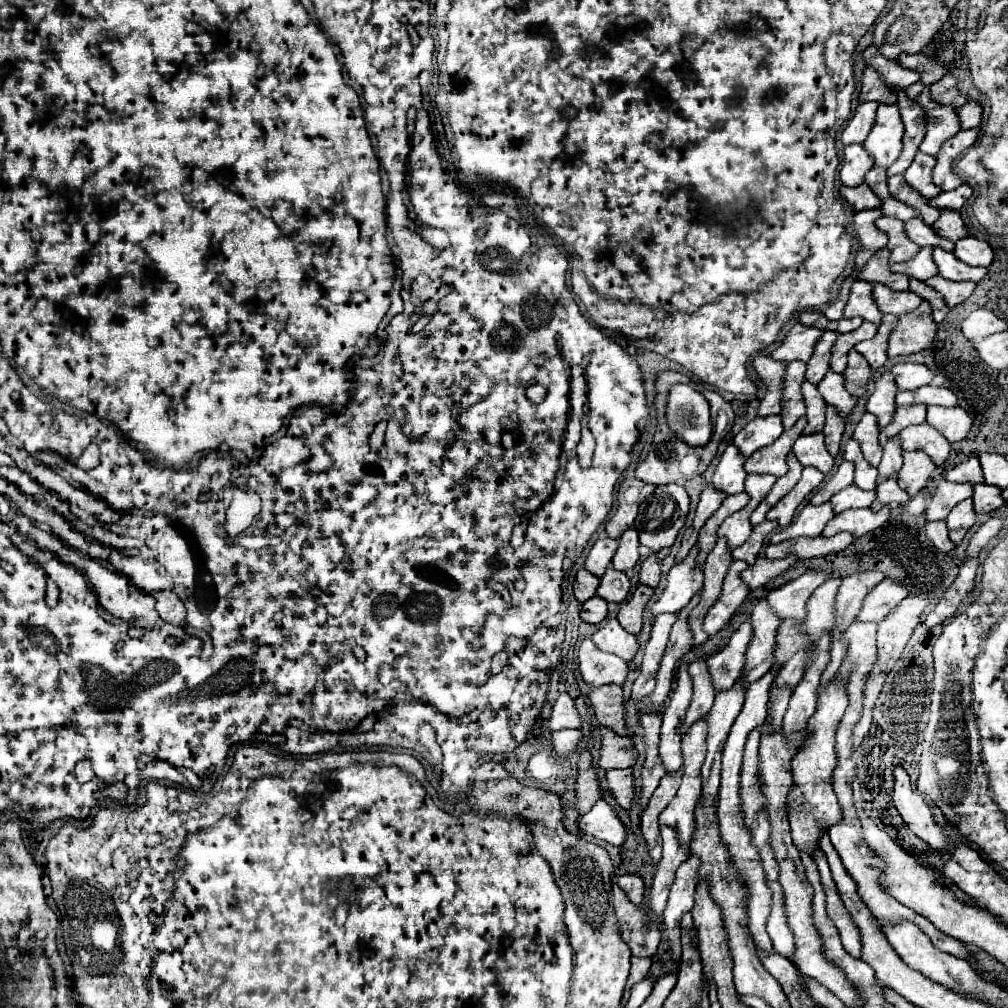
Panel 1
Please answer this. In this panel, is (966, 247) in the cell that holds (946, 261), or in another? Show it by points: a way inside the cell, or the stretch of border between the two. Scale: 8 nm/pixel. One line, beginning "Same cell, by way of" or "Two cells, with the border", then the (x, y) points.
Two cells, with the border (953, 251), (957, 255), (957, 258), (959, 258), (959, 260), (962, 260), (963, 262), (965, 262), (965, 264), (968, 264), (969, 266), (988, 267)

